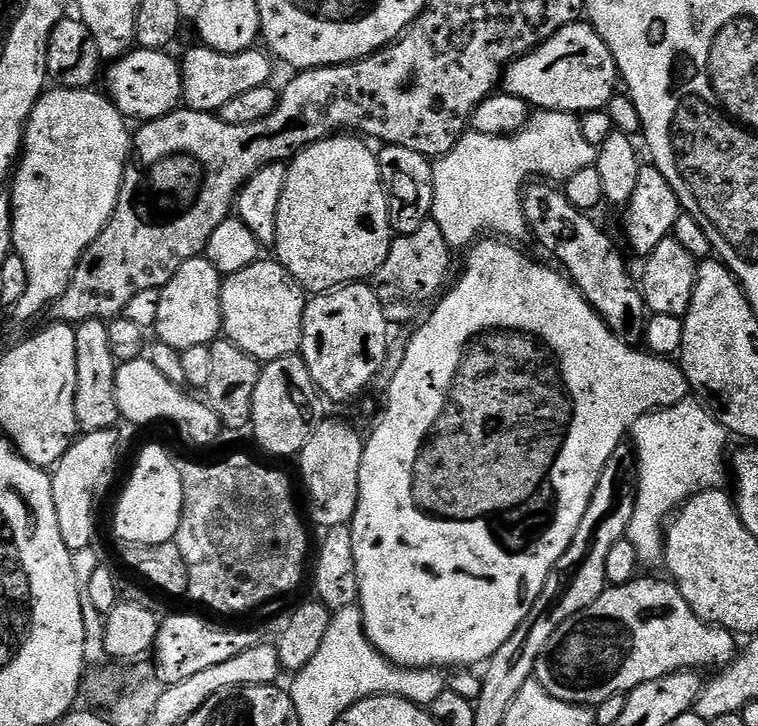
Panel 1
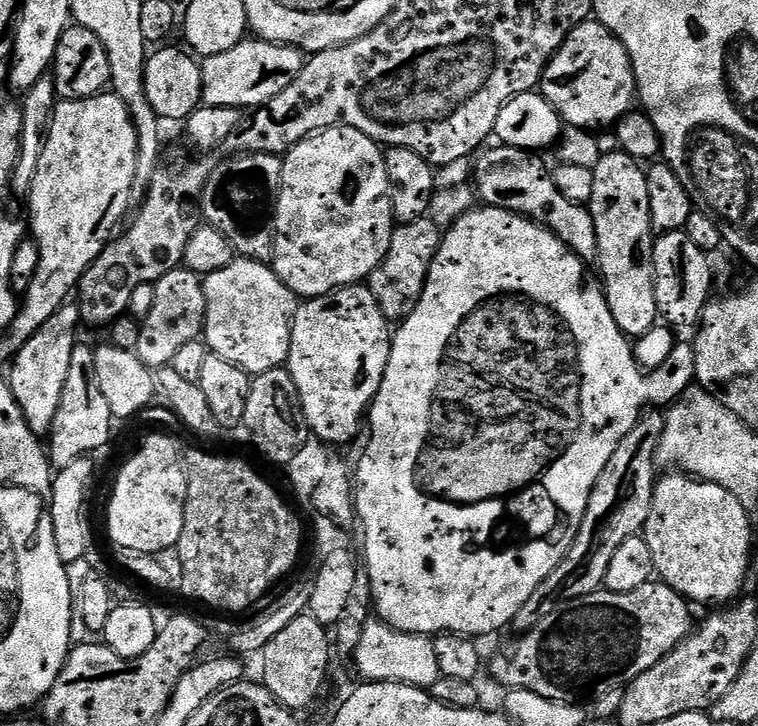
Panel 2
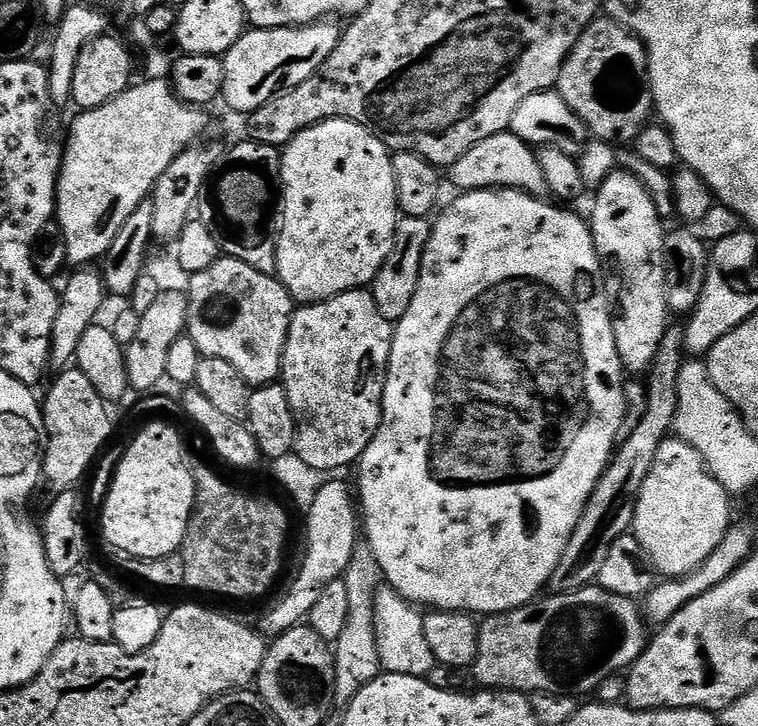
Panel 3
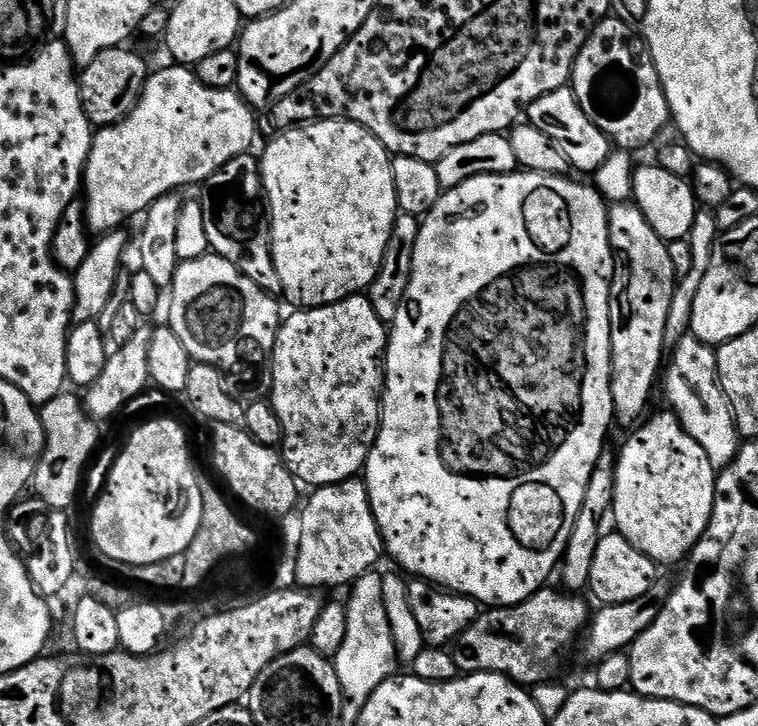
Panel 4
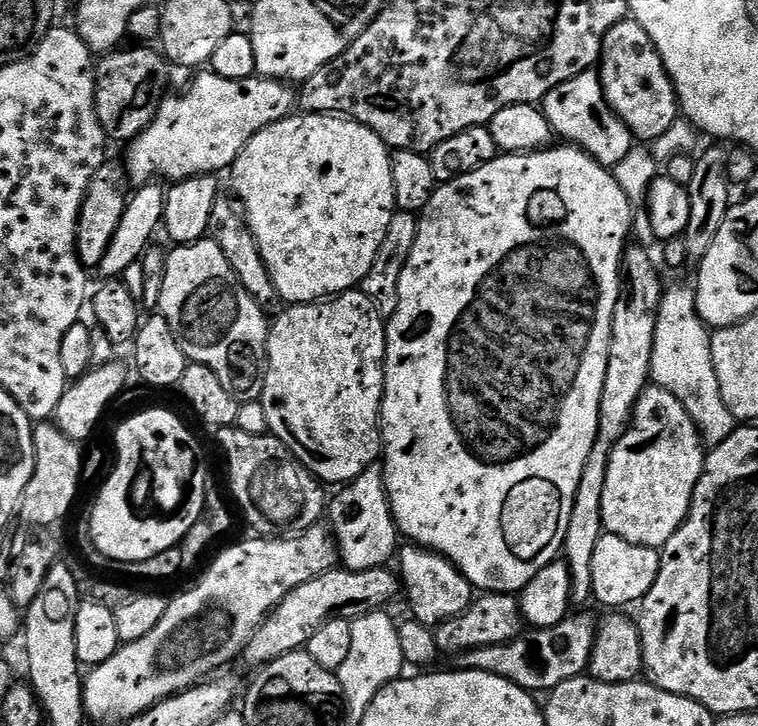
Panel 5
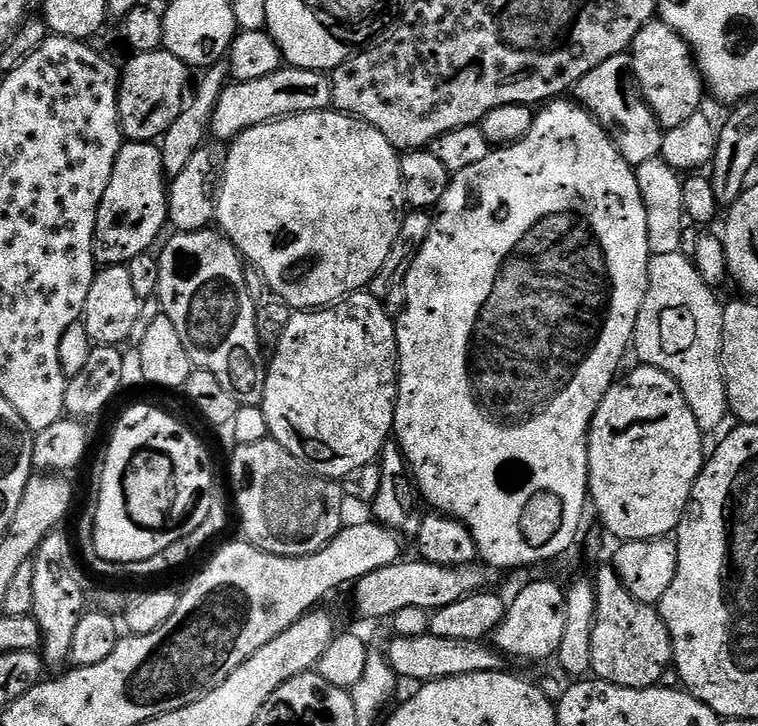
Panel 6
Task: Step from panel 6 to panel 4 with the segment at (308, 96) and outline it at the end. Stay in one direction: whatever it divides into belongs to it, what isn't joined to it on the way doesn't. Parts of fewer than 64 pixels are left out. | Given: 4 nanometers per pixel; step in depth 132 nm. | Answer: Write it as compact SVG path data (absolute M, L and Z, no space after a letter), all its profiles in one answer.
M171 66L172 68L160 68L149 75L148 81L144 84L144 89L140 95L140 101L134 106L134 110L124 120L116 124L110 124L101 127L92 137L92 149L88 155L88 165L84 168L84 178L82 181L82 203L84 205L84 215L86 224L93 233L103 234L119 229L123 220L128 220L131 216L144 214L156 199L162 198L168 193L175 193L177 190L183 190L187 184L203 185L205 180L210 178L230 158L238 158L249 151L248 148L256 140L256 116L252 105L247 104L244 97L232 88L211 88L206 86L199 78L196 77L195 71L188 66Z

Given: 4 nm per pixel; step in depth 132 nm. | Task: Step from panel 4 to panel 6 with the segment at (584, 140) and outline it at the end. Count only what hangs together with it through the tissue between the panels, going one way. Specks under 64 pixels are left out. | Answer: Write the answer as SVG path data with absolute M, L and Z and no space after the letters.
M621 54L606 58L590 74L586 74L575 86L575 103L585 108L606 130L612 145L633 166L657 159L663 150L665 129L660 127L655 114L640 93L635 76L632 75L632 57Z

